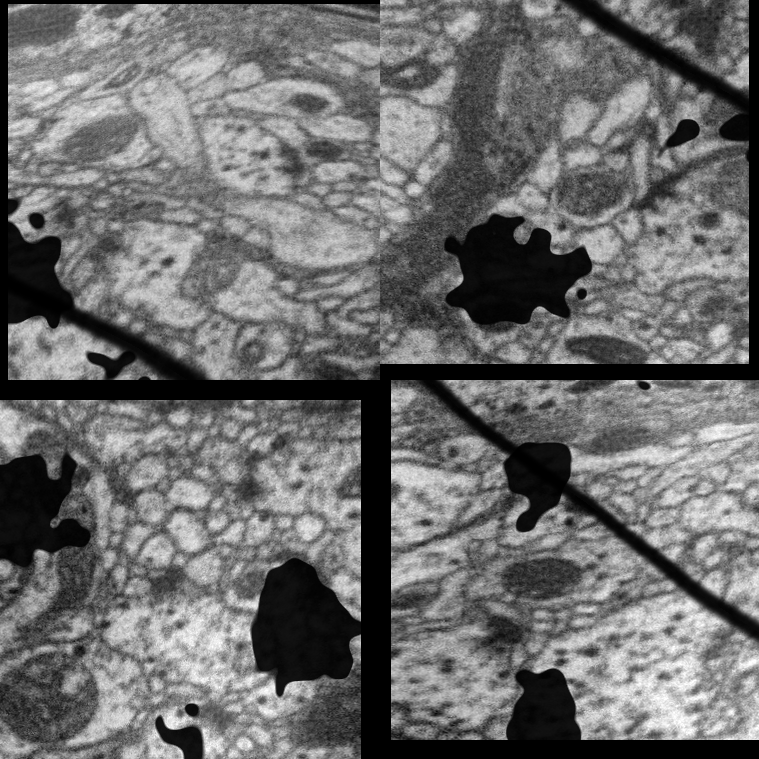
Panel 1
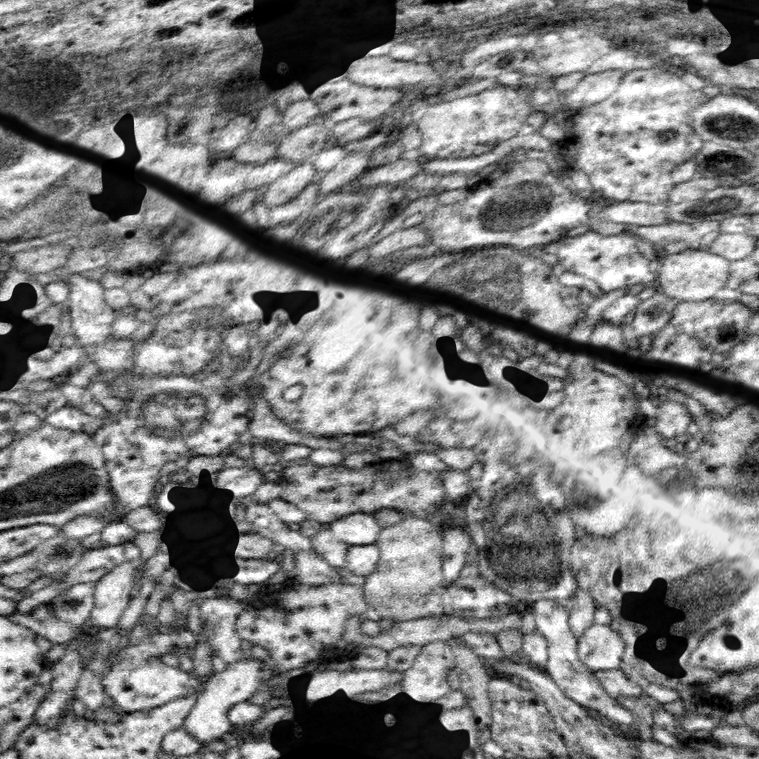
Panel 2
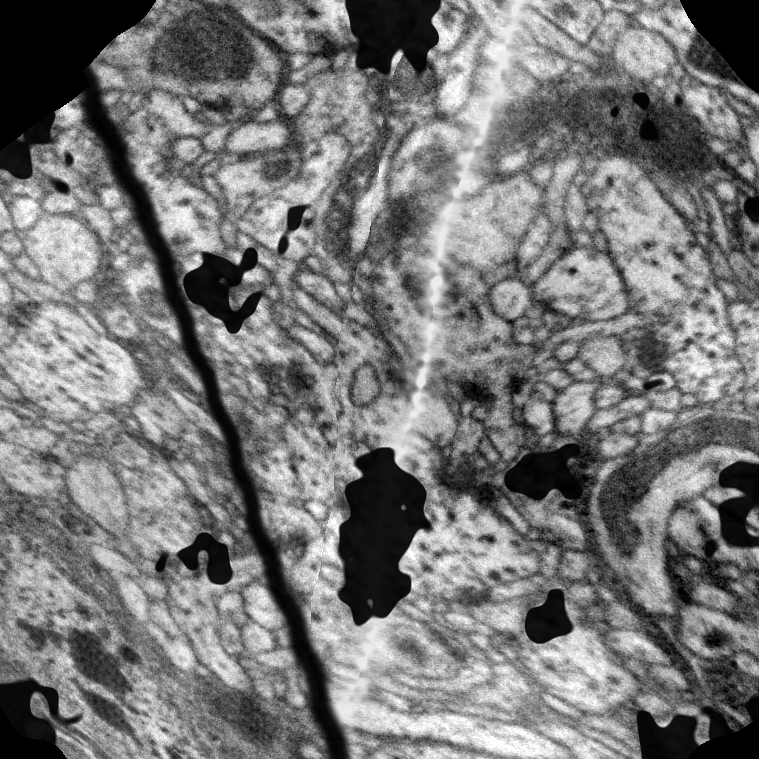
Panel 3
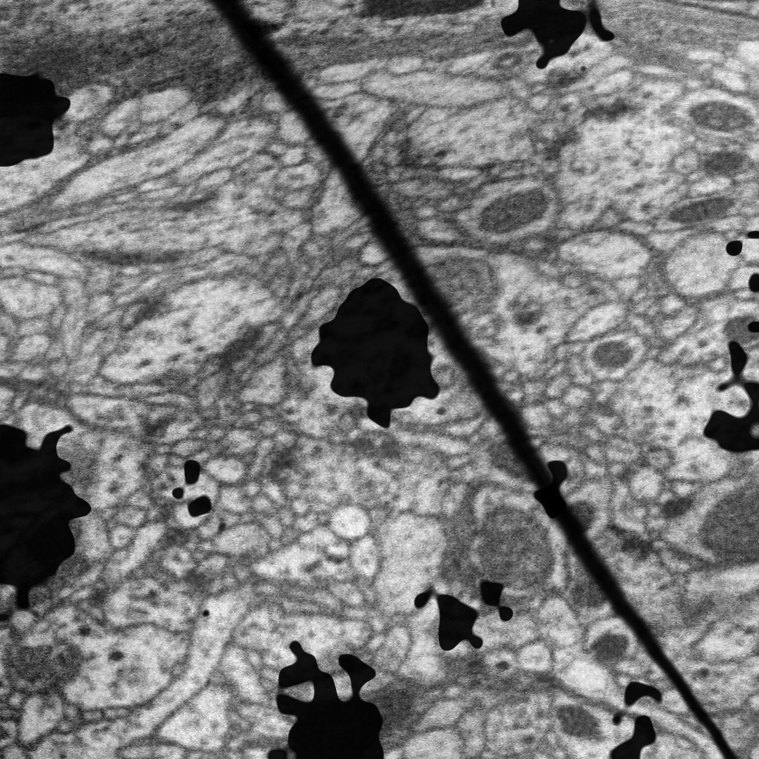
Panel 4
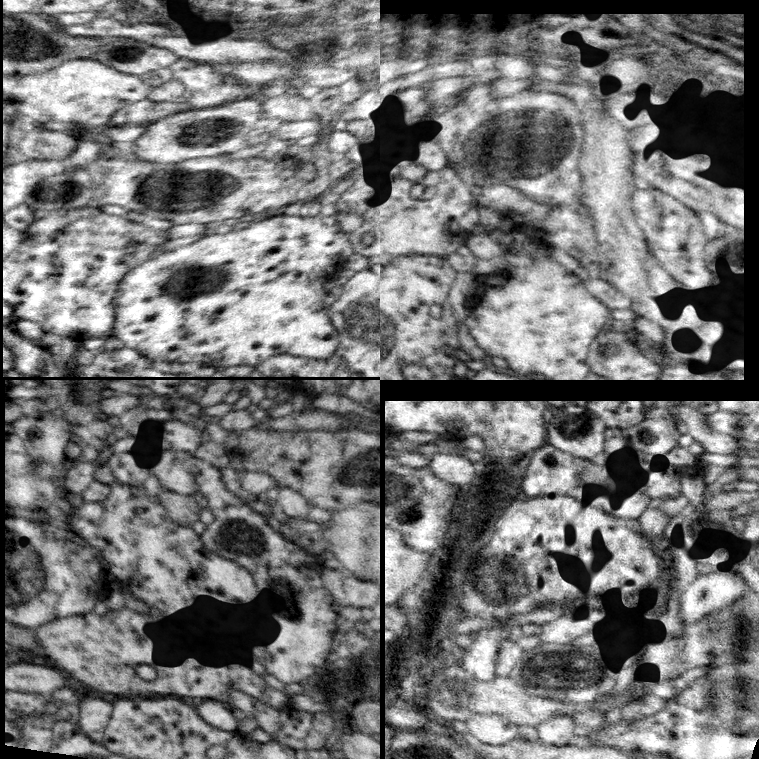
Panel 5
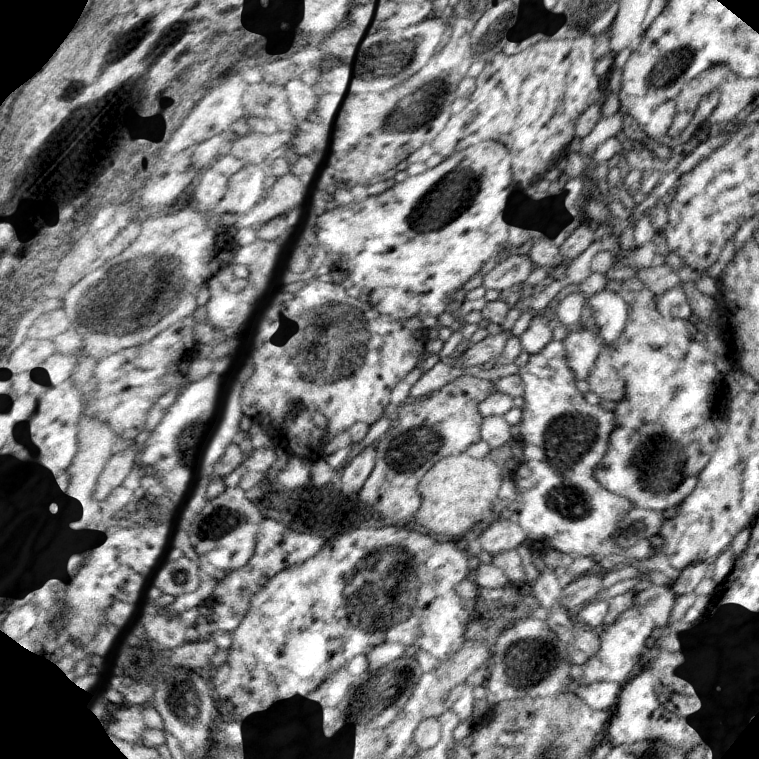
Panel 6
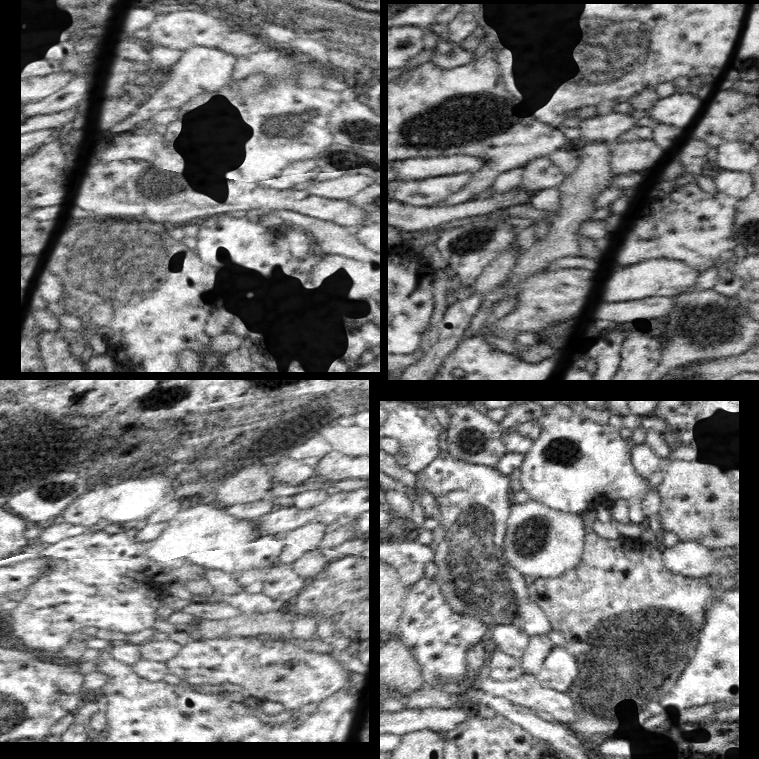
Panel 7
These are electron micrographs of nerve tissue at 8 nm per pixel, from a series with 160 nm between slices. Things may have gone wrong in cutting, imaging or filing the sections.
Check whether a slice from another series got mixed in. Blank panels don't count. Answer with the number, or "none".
none

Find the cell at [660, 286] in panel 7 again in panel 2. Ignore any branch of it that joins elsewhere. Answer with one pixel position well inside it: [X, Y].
[236, 683]

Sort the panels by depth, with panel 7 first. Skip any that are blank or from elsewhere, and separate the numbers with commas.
7, 2, 4, 3, 1, 5, 6

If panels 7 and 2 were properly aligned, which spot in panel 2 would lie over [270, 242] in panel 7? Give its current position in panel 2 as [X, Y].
[624, 257]

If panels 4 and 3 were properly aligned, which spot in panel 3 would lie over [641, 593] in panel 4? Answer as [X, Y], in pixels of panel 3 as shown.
[330, 66]

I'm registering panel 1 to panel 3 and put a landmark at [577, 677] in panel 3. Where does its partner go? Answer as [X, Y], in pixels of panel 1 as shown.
[411, 658]

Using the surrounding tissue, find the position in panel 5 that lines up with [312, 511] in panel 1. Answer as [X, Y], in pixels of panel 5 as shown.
[294, 492]

